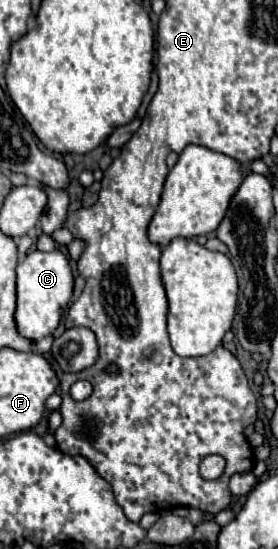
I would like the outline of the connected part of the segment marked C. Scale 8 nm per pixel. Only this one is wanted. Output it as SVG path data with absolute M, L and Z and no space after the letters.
M30 251L26 259L16 269L18 281L16 281L16 329L22 337L30 339L32 343L40 341L42 337L48 337L54 333L54 329L60 325L64 307L68 305L72 297L74 277L68 263L68 257L64 257L60 251Z

